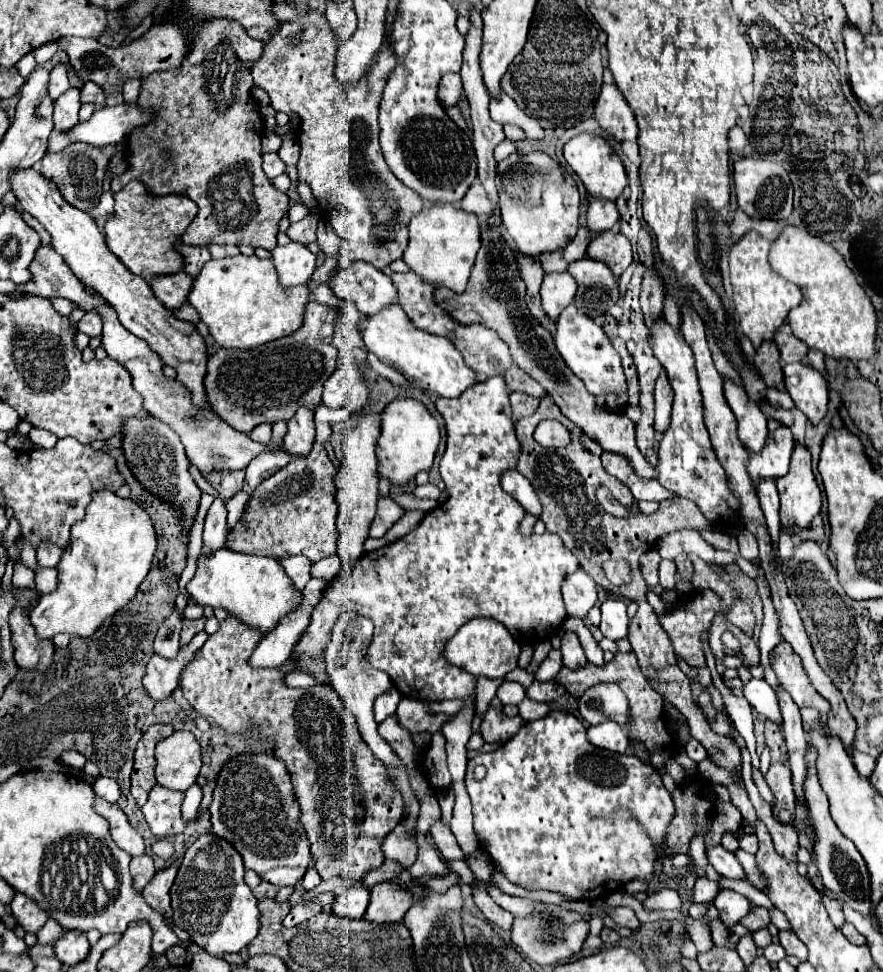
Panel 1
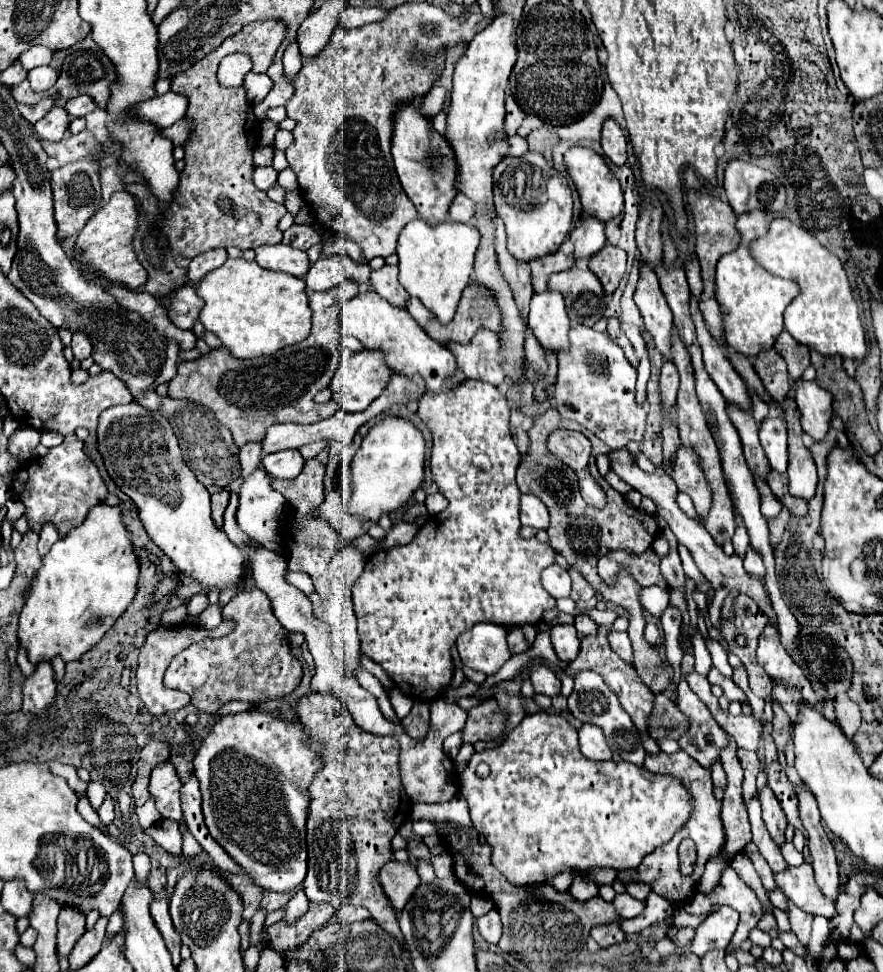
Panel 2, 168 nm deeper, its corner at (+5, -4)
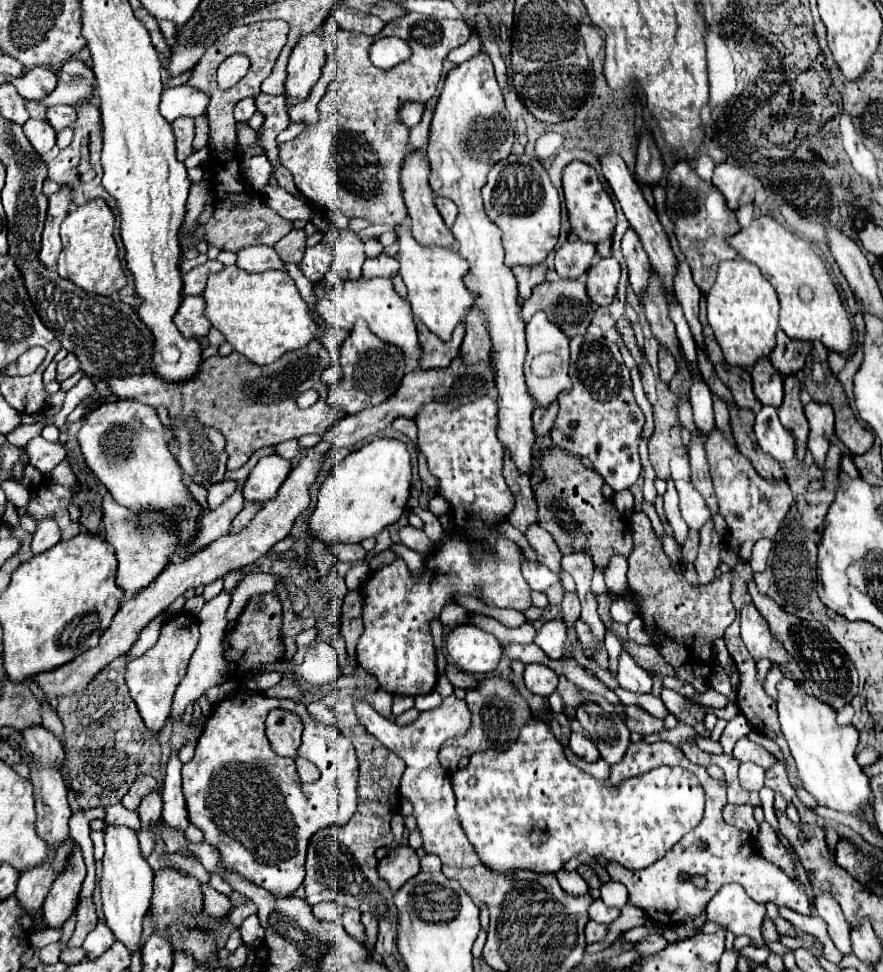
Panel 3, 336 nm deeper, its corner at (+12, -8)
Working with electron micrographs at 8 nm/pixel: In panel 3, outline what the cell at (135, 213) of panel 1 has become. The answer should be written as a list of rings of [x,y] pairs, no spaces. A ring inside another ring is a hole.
[[[94,199],[88,201],[86,205],[74,207],[62,221],[64,249],[58,257],[60,277],[72,281],[84,291],[92,291],[98,295],[114,295],[120,287],[124,287],[126,275],[120,267],[112,231],[114,231],[114,213],[104,199]]]

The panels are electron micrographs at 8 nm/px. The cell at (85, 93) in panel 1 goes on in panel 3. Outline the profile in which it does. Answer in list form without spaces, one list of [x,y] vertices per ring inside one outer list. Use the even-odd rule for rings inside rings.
[[[54,105],[54,107],[48,107],[46,109],[46,121],[56,129],[64,129],[64,127],[70,127],[74,123],[74,117],[76,117],[76,111],[72,105]]]

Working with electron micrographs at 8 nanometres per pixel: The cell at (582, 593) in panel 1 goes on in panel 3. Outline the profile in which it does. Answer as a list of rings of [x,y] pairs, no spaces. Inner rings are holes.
[[[522,559],[522,575],[526,579],[526,583],[530,585],[530,589],[534,591],[548,591],[550,585],[558,583],[558,577],[542,563],[538,561],[530,561],[530,559]]]

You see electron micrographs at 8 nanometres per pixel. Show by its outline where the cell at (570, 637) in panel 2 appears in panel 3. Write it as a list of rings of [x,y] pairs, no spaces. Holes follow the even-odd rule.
[[[546,621],[534,637],[534,643],[550,657],[550,659],[560,659],[564,651],[564,641],[566,641],[566,625],[558,621]]]

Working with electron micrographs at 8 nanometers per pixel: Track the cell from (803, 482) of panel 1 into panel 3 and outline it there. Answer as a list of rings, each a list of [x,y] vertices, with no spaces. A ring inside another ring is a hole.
[[[784,375],[784,403],[778,409],[780,421],[792,429],[796,437],[796,457],[802,461],[808,441],[808,421],[804,415],[804,405],[800,401],[802,383],[796,375]]]

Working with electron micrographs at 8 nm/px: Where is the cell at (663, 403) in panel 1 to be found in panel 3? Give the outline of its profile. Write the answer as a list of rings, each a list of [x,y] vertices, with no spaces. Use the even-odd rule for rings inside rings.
[[[660,347],[660,353],[658,353],[658,367],[660,367],[662,381],[670,383],[670,379],[676,373],[678,365],[676,365],[676,359],[672,357],[672,353],[668,349],[664,349],[664,347]]]

